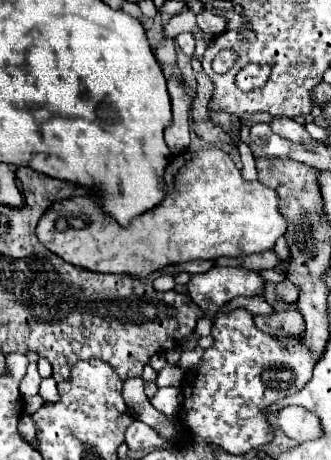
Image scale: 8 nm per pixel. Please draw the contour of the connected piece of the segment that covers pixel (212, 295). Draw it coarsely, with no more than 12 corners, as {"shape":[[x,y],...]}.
{"shape":[[218,268],[194,274],[188,294],[204,312],[194,333],[236,296],[262,294],[260,274]]}

